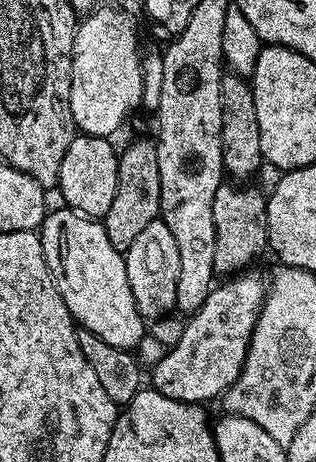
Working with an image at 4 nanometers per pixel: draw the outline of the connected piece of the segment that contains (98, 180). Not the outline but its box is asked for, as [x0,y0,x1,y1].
[58,134,118,220]

